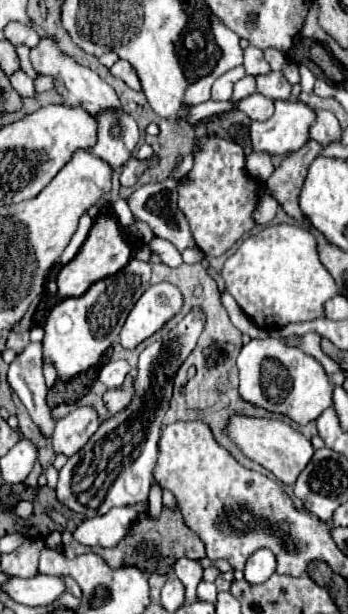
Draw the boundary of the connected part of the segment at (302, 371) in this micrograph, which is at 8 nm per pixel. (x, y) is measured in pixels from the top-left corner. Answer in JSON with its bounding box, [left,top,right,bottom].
[238,336,332,426]

